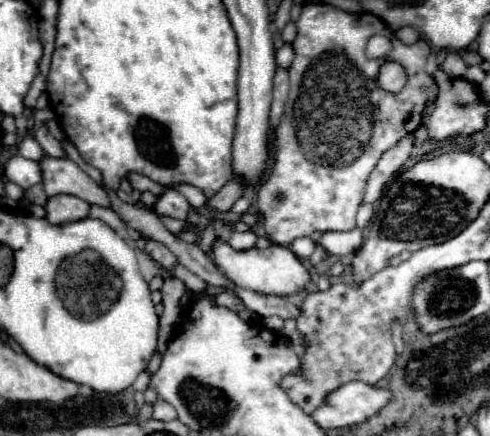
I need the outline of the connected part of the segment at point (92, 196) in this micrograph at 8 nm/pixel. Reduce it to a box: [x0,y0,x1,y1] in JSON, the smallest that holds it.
[40,156,112,208]

